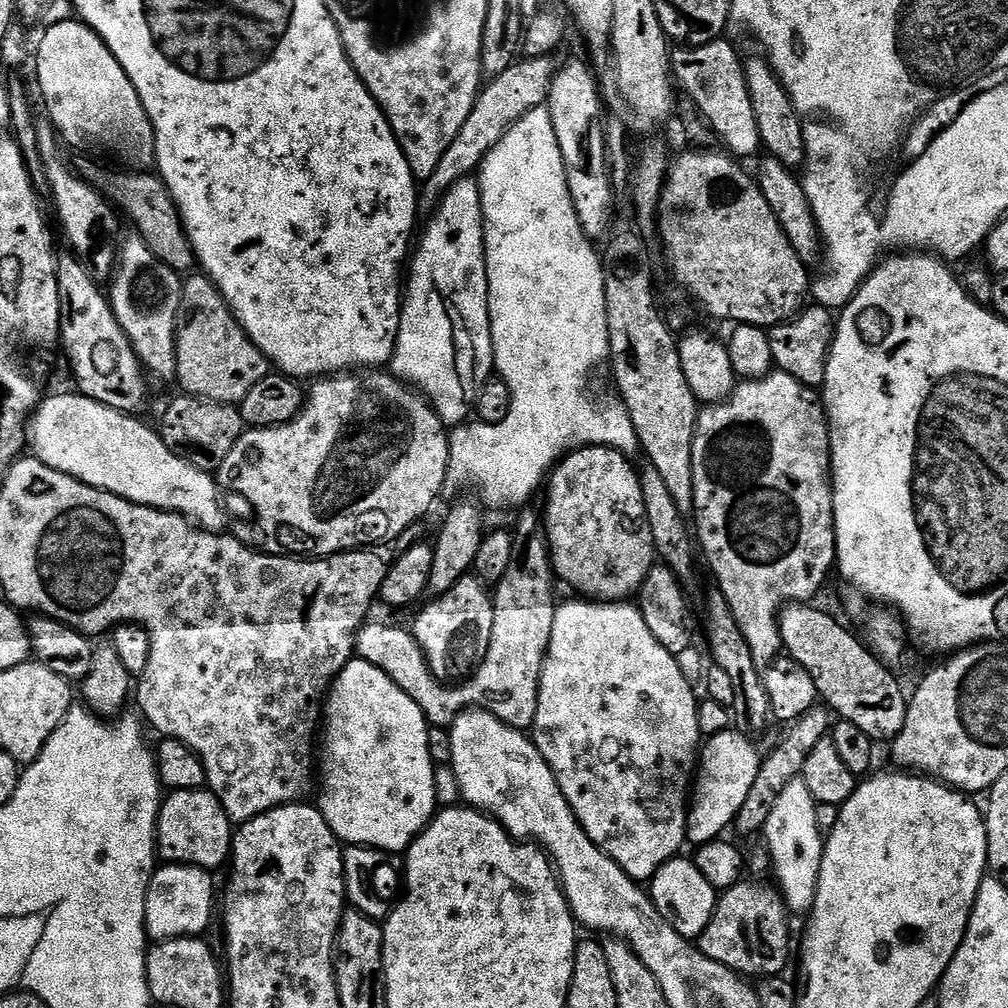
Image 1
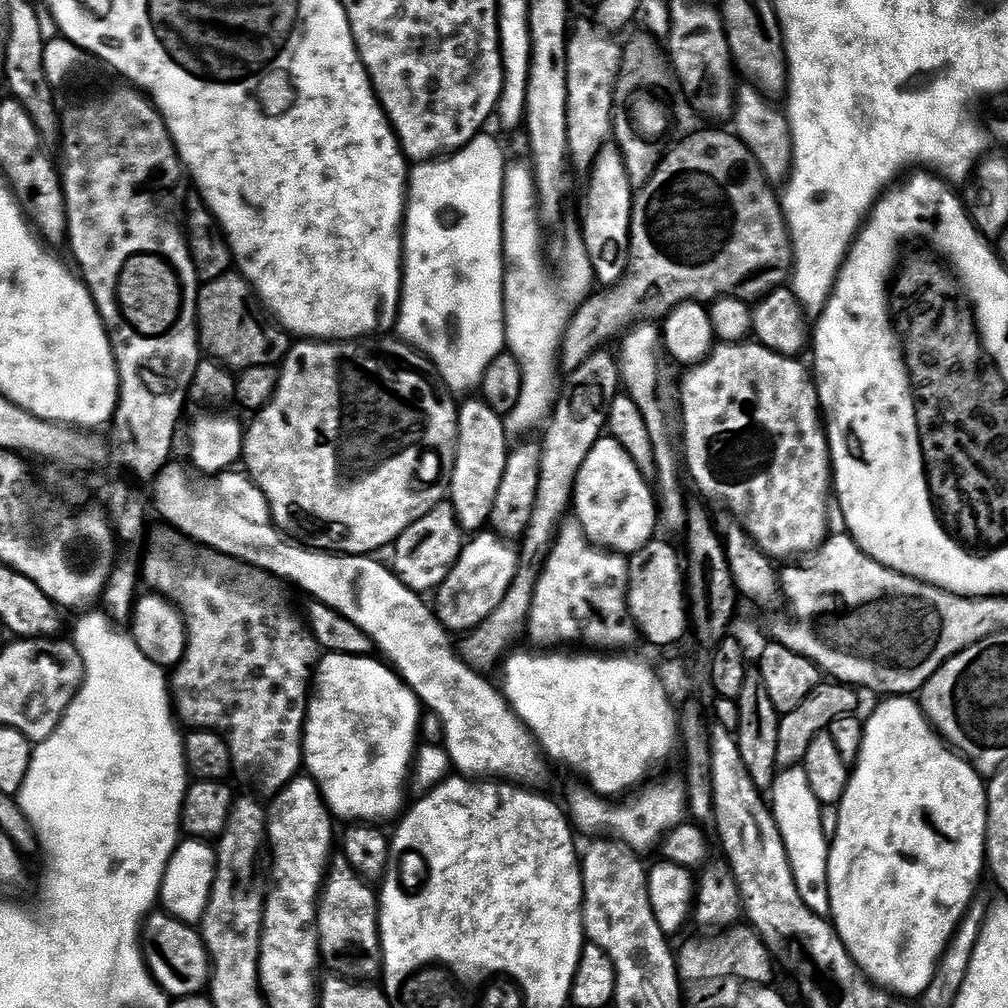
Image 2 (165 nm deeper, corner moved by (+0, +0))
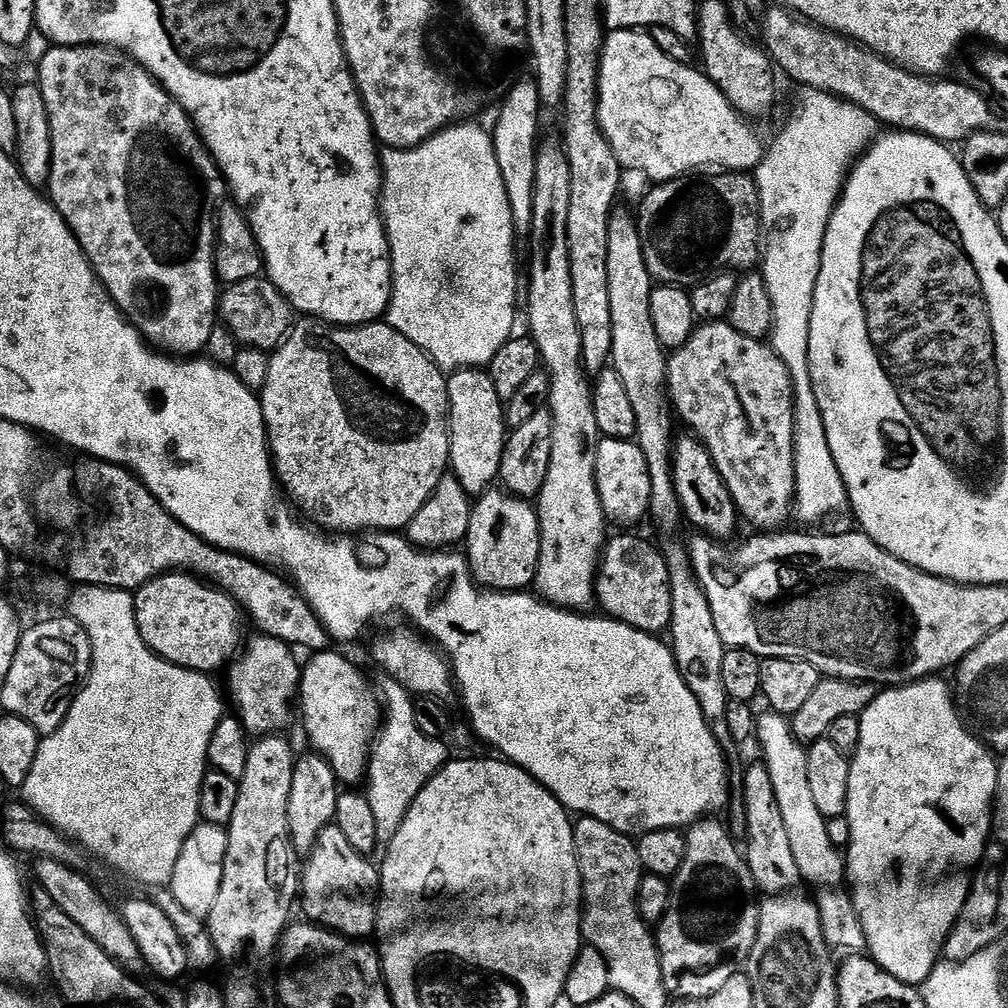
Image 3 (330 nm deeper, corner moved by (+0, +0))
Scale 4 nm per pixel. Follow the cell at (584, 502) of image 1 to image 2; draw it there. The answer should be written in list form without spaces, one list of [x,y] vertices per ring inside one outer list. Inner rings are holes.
[[[602,438],[586,454],[586,462],[582,462],[582,470],[578,470],[576,479],[576,490],[574,493],[574,516],[578,521],[578,527],[584,532],[585,539],[589,545],[600,550],[607,550],[612,554],[631,554],[642,550],[657,535],[658,528],[658,500],[654,495],[653,487],[644,475],[634,466],[630,454],[618,446],[618,442],[611,438]]]

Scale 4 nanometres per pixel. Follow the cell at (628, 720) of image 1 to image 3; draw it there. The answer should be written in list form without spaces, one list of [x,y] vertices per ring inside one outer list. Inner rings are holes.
[[[559,143],[539,145],[536,153],[536,177],[534,178],[534,218],[532,219],[532,230],[530,241],[532,245],[528,248],[528,324],[532,327],[530,332],[531,340],[536,343],[536,349],[540,352],[543,371],[548,373],[548,402],[547,409],[552,413],[552,425],[554,426],[554,442],[550,442],[550,470],[546,470],[546,482],[542,486],[539,496],[535,497],[534,507],[540,519],[540,553],[538,554],[538,566],[536,567],[536,578],[534,581],[535,595],[541,600],[548,601],[560,608],[566,608],[573,612],[584,612],[591,604],[597,603],[596,599],[596,569],[600,562],[606,543],[604,536],[604,524],[606,517],[602,510],[602,502],[598,494],[596,485],[596,451],[602,439],[598,430],[598,418],[594,414],[594,402],[592,401],[592,384],[589,373],[584,370],[582,362],[582,338],[578,330],[578,318],[574,318],[574,294],[572,293],[572,283],[570,282],[570,246],[568,245],[568,231],[566,222],[570,222],[570,162],[564,153],[563,147]]]

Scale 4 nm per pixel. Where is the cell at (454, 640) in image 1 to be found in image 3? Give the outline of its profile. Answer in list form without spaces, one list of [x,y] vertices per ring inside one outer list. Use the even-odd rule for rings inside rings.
[[[489,490],[473,503],[472,517],[466,537],[466,555],[477,584],[498,592],[519,592],[533,587],[540,553],[540,519],[535,507],[527,499],[512,495],[507,490]]]

